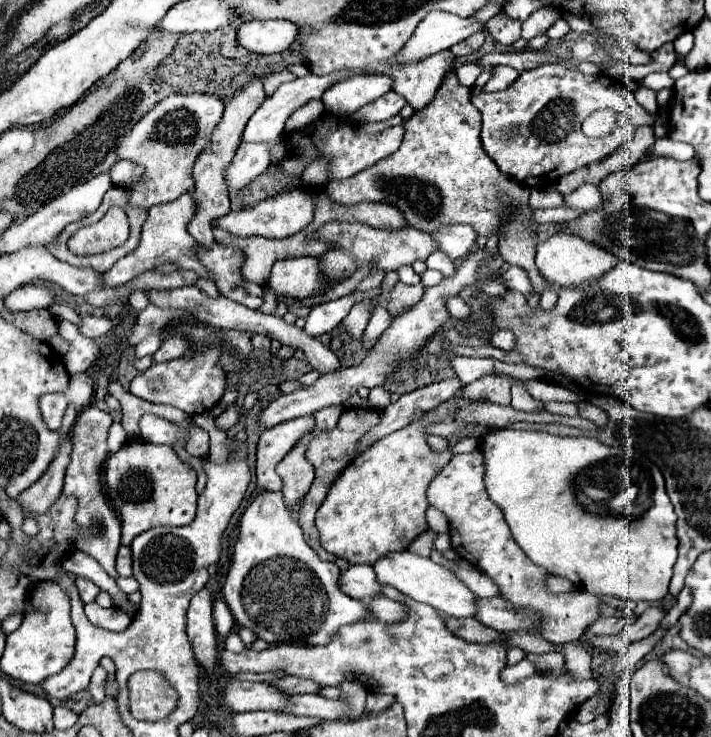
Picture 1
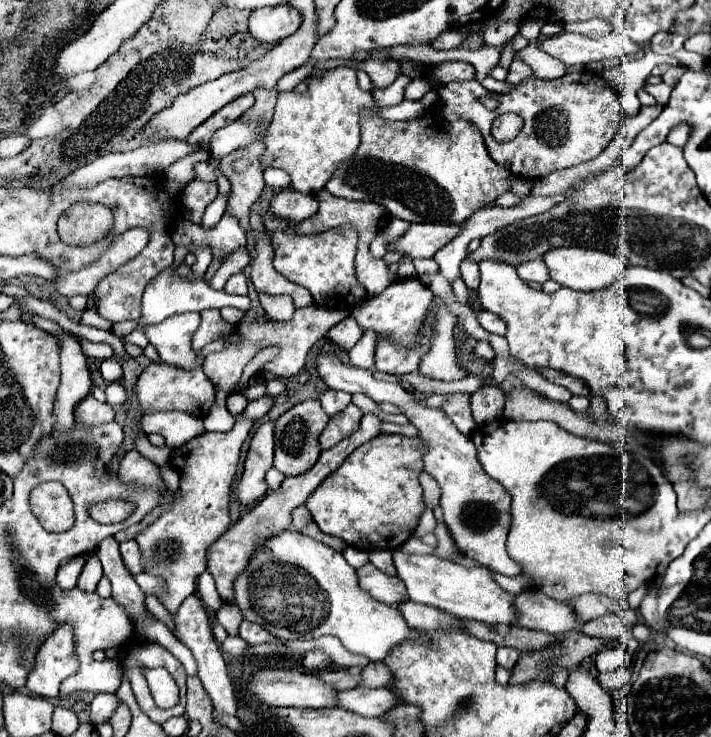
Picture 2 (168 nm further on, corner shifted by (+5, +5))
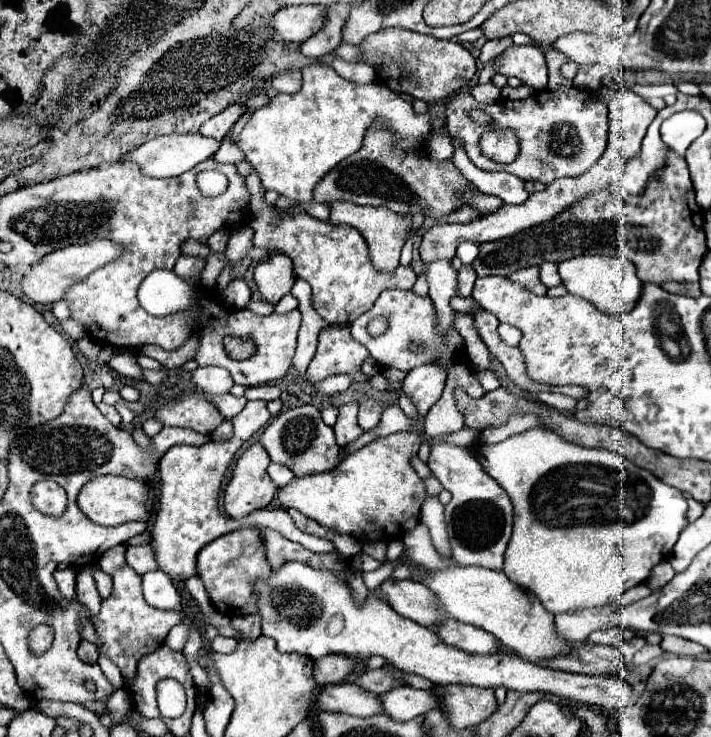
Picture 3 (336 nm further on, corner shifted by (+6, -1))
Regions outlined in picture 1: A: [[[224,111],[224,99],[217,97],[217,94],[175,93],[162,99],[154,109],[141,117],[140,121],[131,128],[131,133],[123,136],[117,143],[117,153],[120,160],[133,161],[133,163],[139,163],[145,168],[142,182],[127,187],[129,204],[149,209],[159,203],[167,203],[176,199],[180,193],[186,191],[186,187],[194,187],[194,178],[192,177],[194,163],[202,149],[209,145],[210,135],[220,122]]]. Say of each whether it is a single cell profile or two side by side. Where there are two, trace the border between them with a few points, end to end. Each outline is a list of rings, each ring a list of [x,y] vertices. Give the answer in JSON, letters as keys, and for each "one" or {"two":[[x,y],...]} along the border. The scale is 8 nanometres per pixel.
{"A":"one"}

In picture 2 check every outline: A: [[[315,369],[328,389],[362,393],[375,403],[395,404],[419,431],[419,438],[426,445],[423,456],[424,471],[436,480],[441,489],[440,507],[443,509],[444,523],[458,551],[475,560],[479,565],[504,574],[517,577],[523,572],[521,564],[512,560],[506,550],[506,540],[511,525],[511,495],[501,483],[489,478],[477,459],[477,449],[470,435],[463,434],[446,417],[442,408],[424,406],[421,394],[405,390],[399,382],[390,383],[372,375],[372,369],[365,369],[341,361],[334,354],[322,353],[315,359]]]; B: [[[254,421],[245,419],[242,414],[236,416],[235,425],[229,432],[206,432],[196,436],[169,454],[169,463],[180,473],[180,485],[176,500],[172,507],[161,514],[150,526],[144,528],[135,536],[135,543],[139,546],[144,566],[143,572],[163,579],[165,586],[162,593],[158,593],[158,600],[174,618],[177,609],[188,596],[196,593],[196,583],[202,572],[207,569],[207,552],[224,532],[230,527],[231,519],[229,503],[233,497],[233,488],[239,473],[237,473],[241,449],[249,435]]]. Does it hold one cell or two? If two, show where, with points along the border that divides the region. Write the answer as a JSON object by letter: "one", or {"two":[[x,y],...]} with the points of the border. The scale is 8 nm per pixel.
{"A":"one","B":"one"}

